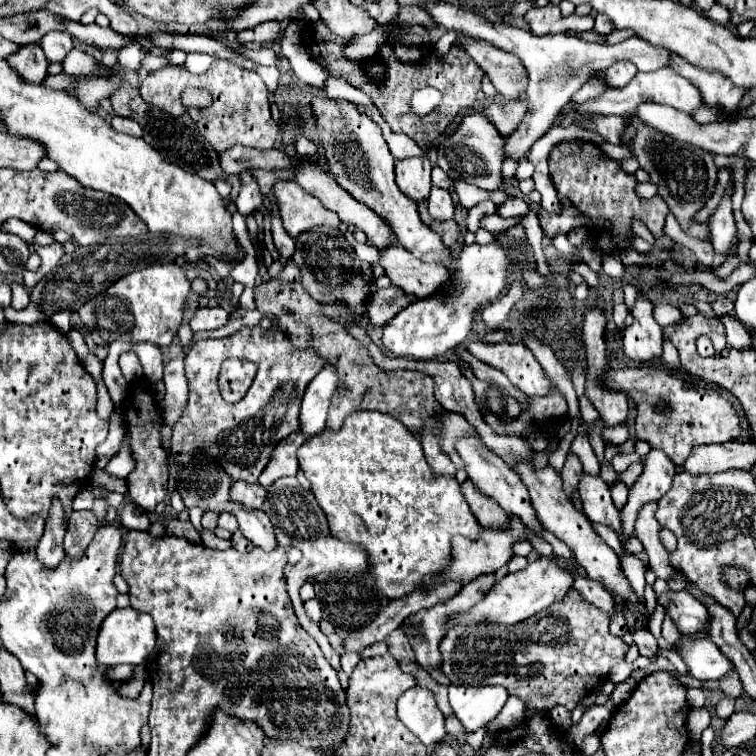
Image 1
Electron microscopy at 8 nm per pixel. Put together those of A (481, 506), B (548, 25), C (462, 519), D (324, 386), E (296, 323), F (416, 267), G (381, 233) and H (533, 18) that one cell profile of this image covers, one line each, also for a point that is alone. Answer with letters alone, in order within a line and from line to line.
A
B H
C
D
E
F
G

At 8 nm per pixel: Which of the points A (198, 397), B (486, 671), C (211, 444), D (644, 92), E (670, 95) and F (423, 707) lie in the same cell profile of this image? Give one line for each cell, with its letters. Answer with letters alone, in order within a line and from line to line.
A C
B
D E
F

